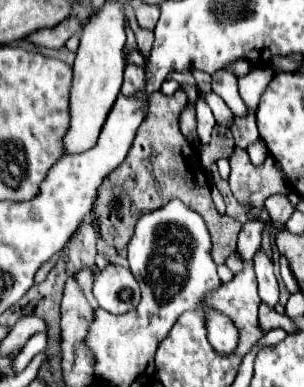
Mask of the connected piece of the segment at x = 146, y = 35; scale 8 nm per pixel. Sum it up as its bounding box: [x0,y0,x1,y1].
[129,16,153,56]

